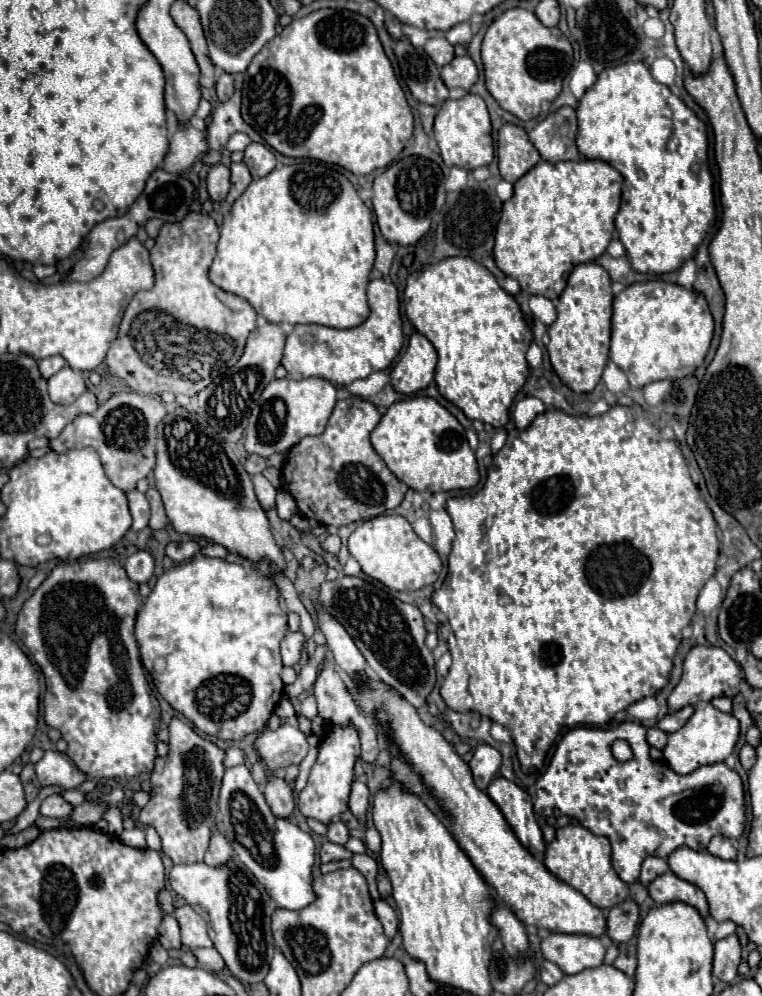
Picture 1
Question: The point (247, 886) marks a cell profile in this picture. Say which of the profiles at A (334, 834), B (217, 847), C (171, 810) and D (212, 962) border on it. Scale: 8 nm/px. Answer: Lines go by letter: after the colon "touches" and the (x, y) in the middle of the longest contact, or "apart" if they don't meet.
A: apart
B: touches (217, 865)
C: touches (186, 863)
D: touches (220, 955)

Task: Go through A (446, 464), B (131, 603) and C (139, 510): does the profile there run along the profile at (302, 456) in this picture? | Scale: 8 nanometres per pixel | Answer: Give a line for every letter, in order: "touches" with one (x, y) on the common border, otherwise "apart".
A: touches (381, 457)
B: apart
C: apart

